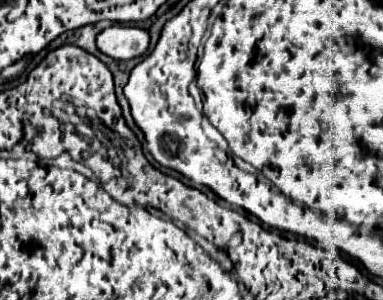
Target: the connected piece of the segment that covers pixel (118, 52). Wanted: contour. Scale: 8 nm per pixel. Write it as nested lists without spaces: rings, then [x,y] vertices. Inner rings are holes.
[[[124,25],[106,27],[96,37],[96,47],[104,55],[118,61],[128,61],[144,55],[148,49],[148,43],[150,43],[148,31],[138,27],[124,27]]]

